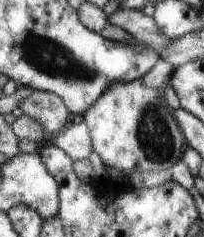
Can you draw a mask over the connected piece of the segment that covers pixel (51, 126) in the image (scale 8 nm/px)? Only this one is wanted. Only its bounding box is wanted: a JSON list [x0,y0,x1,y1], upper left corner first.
[18,90,69,135]

